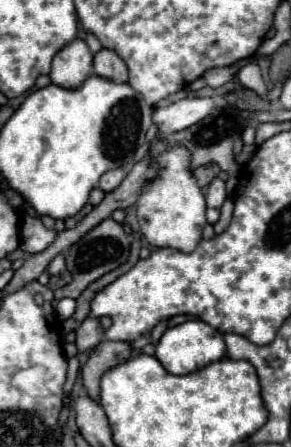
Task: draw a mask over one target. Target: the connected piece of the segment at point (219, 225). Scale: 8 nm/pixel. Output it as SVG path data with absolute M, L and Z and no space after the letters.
M227 198L222 207L220 208L220 219L213 226L216 234L222 233L228 227L232 220L233 209L234 209L233 200Z

